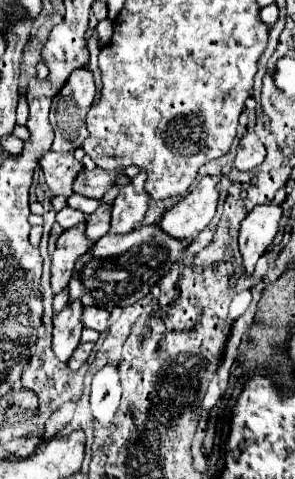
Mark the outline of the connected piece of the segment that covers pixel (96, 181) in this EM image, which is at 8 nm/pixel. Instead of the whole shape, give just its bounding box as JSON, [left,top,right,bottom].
[74,167,122,199]

